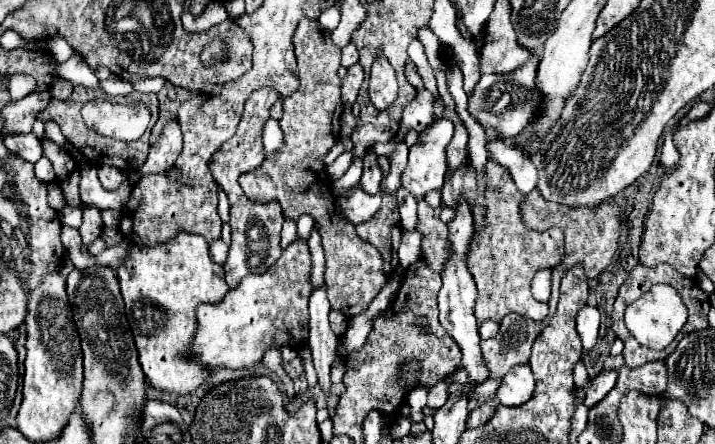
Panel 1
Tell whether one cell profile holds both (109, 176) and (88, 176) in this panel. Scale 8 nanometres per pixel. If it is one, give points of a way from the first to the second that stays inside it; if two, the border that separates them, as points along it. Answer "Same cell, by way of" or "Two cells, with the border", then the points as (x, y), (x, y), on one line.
Two cells, with the border (97, 168), (97, 175), (101, 184), (109, 191), (119, 189), (123, 181), (128, 180)

